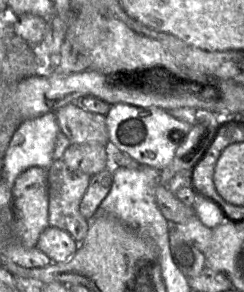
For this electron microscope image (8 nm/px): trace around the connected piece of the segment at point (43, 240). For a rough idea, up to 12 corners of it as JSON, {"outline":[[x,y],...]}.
{"outline":[[48,226],[35,247],[52,262],[65,262],[78,242],[65,230]]}

